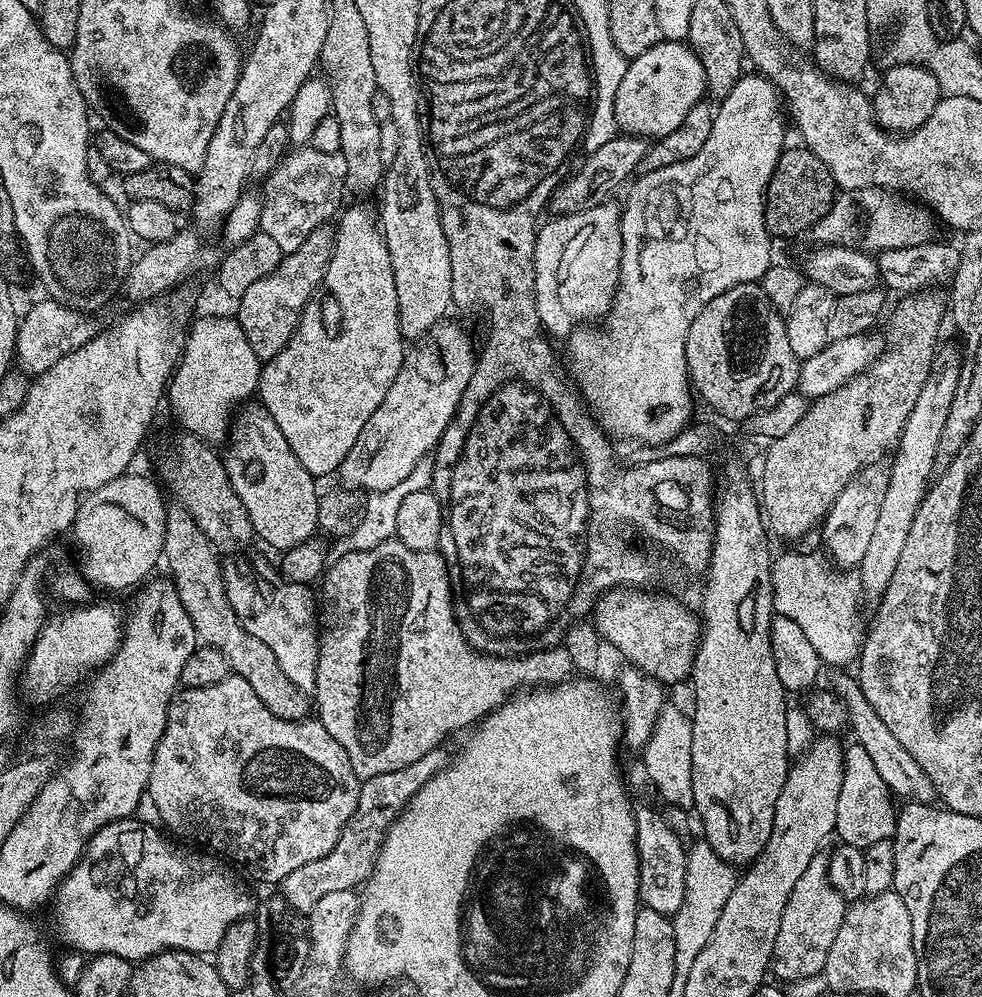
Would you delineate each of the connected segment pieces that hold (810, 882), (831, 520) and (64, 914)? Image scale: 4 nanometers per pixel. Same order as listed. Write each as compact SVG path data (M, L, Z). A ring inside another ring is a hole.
M815 856L810 866L806 866L802 878L798 878L794 890L790 890L786 910L782 910L782 926L772 951L771 975L776 975L777 981L819 977L826 966L826 954L830 954L830 945L838 935L838 926L842 926L845 911L846 902L828 881L828 856Z
M884 462L869 464L844 487L842 494L838 494L836 501L828 507L828 514L822 521L822 548L835 567L837 564L840 568L855 569L862 562L870 538L874 535L882 502L886 498L886 486L890 486L889 465Z
M135 818L115 820L102 826L102 830L98 830L91 836L83 854L80 855L79 862L72 867L70 874L60 883L54 897L56 928L60 931L61 938L72 947L69 949L80 954L114 954L118 958L126 958L133 962L143 962L150 956L156 956L159 952L212 954L223 941L223 935L226 934L226 930L229 930L232 923L253 915L254 903L252 904L252 892L248 887L250 887L249 881L235 867L229 866L223 859L217 858L215 855L205 854L203 851L193 850L188 846L181 846L175 839L165 835L157 825L143 824L141 820Z

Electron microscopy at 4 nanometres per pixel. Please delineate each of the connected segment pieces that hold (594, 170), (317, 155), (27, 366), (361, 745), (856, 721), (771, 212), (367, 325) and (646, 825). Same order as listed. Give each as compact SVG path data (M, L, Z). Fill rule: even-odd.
M618 134L610 142L598 146L598 150L590 152L587 159L579 165L581 168L557 188L550 201L551 211L554 210L553 213L556 214L580 212L595 204L605 203L611 197L608 196L611 192L618 191L620 187L623 189L637 175L638 162L646 158L649 145L649 141L643 136Z
M311 146L291 151L266 180L268 194L262 200L260 231L278 242L278 250L298 250L317 227L327 225L341 211L340 199L346 196L346 172L346 161L339 152L323 153Z
M43 298L28 313L23 313L16 329L16 355L15 363L19 371L35 378L41 372L50 370L58 358L66 358L78 346L86 346L96 337L98 325L95 324L91 315L74 310L65 304L59 304L51 298Z
M391 539L374 546L373 549L358 550L356 553L346 554L333 564L328 564L322 576L324 585L318 588L318 624L320 633L320 653L318 654L318 678L314 693L314 712L322 726L330 730L330 738L346 750L346 758L350 758L350 766L354 766L354 774L361 781L374 778L378 774L390 774L390 770L402 770L410 766L410 762L418 762L422 754L430 754L430 750L441 747L451 732L459 728L471 729L479 725L480 721L490 712L495 712L505 700L509 699L517 690L527 689L529 686L555 686L563 684L573 675L574 669L570 654L562 646L548 648L545 652L532 652L525 660L515 660L512 656L483 656L475 652L468 645L460 624L456 621L454 604L454 589L450 583L448 566L439 551L423 552L410 550L398 539Z
M833 669L830 676L829 691L836 697L844 701L847 706L849 731L853 732L853 739L866 750L870 755L870 760L874 768L881 775L882 780L886 782L888 789L897 797L909 800L915 803L933 805L937 801L936 787L930 781L930 776L922 770L918 762L911 757L910 752L906 750L902 742L891 733L886 727L886 722L878 718L874 713L874 708L870 702L866 701L866 696L862 694L859 679L846 673L845 669Z
M785 147L764 189L764 226L768 235L779 238L800 236L803 232L804 235L811 233L818 218L822 218L830 210L833 199L832 175L823 162L806 147Z
M352 204L347 208L348 205L339 213L334 224L335 244L324 281L321 282L319 291L305 305L300 321L297 322L297 328L289 341L286 342L283 350L263 365L258 389L259 403L264 405L270 418L274 418L274 422L278 422L278 430L282 430L286 442L290 442L290 450L294 450L294 458L298 458L298 462L302 462L302 466L306 466L309 474L317 478L328 476L331 472L333 475L339 469L341 462L350 454L350 446L354 446L354 442L358 442L358 438L362 434L362 426L366 426L366 422L370 422L370 414L374 414L374 410L378 410L378 406L382 406L382 398L386 398L386 390L390 390L394 378L398 378L398 370L402 366L406 351L406 341L400 329L400 319L398 318L398 290L394 286L394 270L390 262L390 250L384 241L377 213L373 209L371 212L364 204Z
M640 806L636 814L636 853L640 863L640 904L650 910L658 910L658 914L673 917L682 906L683 894L686 893L686 872L688 853L686 844L680 841L680 836L655 812L655 807Z

